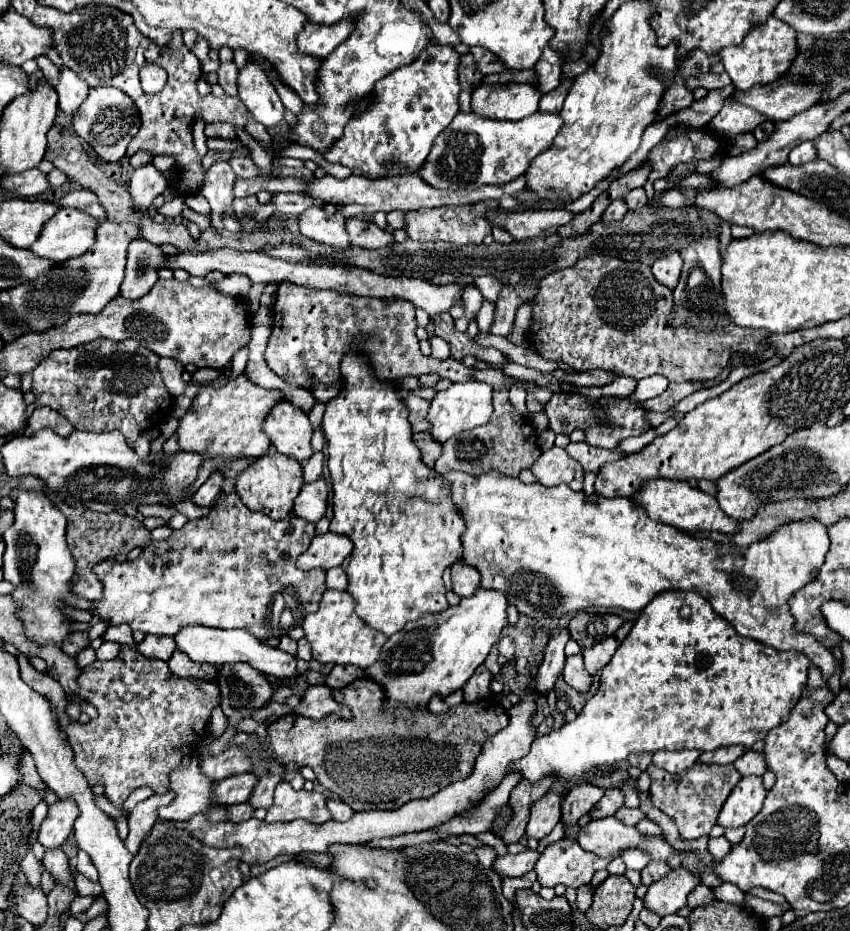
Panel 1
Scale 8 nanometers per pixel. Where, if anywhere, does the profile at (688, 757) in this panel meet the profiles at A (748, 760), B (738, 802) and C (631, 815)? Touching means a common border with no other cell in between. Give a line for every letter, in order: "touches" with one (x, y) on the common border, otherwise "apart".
A: apart
B: apart
C: apart

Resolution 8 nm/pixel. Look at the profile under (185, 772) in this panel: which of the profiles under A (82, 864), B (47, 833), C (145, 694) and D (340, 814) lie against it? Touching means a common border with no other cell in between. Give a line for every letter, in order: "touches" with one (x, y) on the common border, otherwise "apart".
A: apart
B: apart
C: touches (179, 766)
D: apart

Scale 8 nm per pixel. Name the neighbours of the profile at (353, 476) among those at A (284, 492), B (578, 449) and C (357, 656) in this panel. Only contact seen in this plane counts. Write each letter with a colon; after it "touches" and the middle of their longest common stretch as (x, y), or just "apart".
A: apart
B: apart
C: touches (361, 618)

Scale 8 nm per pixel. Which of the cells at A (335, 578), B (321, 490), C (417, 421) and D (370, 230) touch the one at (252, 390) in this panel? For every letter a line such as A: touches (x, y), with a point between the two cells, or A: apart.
A: apart
B: apart
C: apart
D: apart

